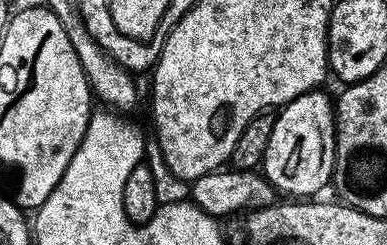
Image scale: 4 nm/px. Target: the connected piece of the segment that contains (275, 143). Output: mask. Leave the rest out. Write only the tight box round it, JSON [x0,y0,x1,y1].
[260,90,334,198]

